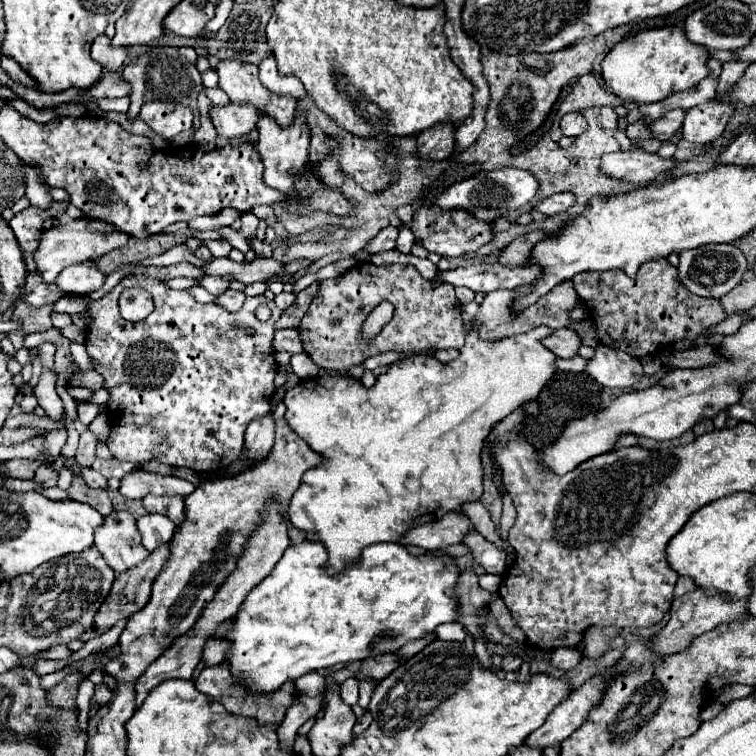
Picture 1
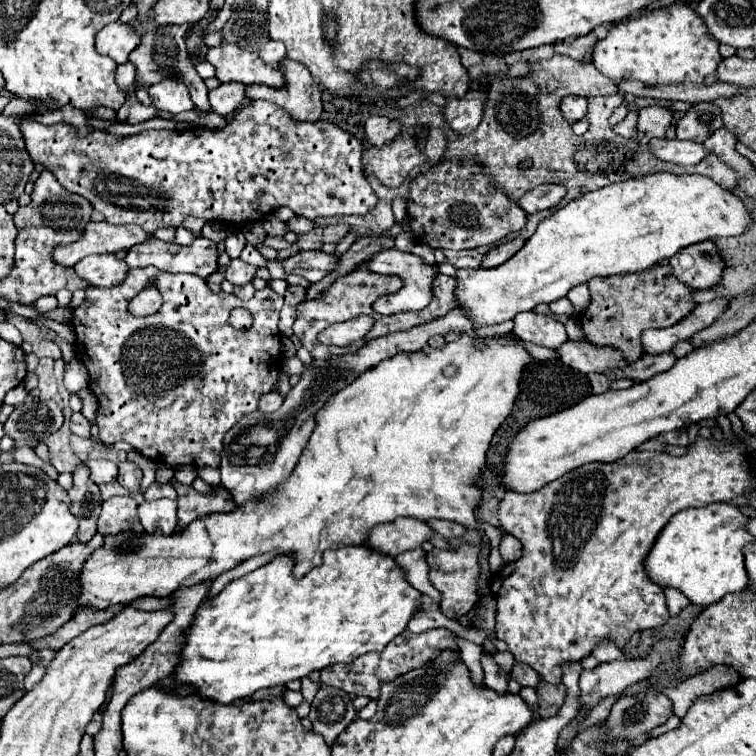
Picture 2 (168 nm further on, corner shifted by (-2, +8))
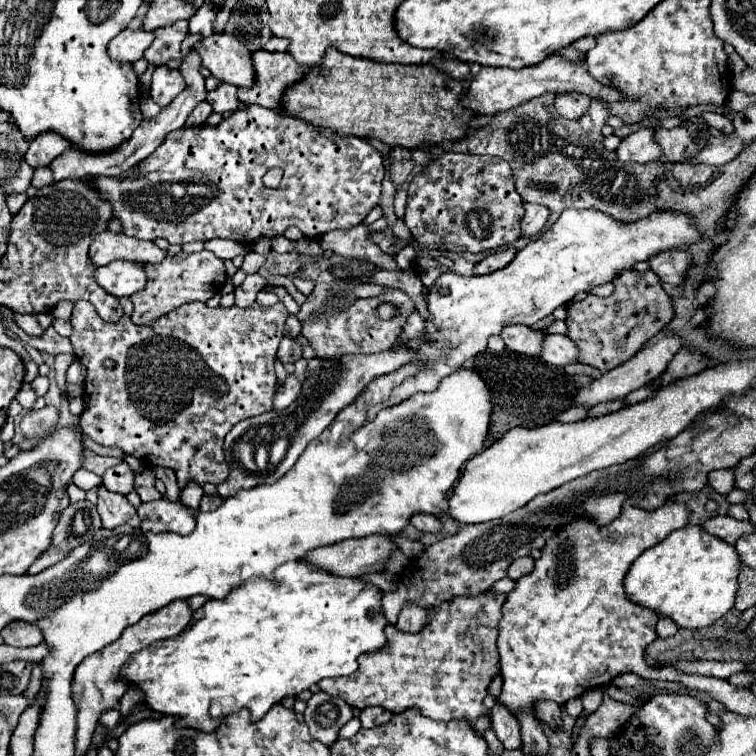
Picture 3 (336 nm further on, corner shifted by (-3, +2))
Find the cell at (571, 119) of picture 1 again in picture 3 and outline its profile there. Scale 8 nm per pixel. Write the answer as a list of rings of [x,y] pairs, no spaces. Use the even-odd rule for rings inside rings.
[[[560,93],[554,99],[554,107],[566,119],[580,119],[588,111],[590,101],[590,97],[584,97],[580,93]]]

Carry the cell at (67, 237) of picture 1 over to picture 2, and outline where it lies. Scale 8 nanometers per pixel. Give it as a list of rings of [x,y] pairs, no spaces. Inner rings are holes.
[[[107,221],[87,223],[81,239],[69,245],[59,245],[53,249],[53,259],[59,265],[73,267],[87,255],[93,253],[115,253],[121,249],[131,249],[137,243],[145,243],[149,235],[137,225],[111,225]]]

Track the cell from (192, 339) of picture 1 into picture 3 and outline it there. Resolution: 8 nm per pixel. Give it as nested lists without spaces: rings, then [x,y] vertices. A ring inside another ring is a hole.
[[[128,297],[122,299],[122,309],[124,309],[124,315],[120,321],[116,323],[106,323],[98,317],[98,313],[94,311],[94,307],[88,303],[88,301],[78,301],[74,303],[74,311],[72,311],[72,335],[70,335],[70,341],[74,345],[74,355],[86,365],[88,369],[88,375],[86,375],[86,381],[84,381],[84,401],[86,401],[86,409],[84,413],[80,415],[80,427],[82,431],[96,443],[100,445],[108,445],[108,447],[120,447],[124,453],[132,455],[132,457],[138,457],[142,459],[144,463],[148,465],[162,465],[162,467],[168,467],[176,473],[176,479],[178,479],[178,485],[180,489],[184,489],[190,481],[198,483],[200,487],[206,485],[206,483],[214,483],[214,485],[220,485],[222,481],[228,479],[230,475],[230,469],[226,465],[226,459],[224,459],[224,437],[228,435],[228,431],[242,419],[248,419],[248,417],[256,417],[258,413],[266,413],[266,411],[272,411],[272,397],[276,395],[276,387],[278,387],[278,381],[276,381],[276,373],[274,373],[274,359],[276,359],[276,349],[280,345],[280,341],[284,339],[284,323],[288,319],[288,311],[284,307],[284,303],[276,303],[272,307],[262,307],[258,303],[254,303],[252,307],[248,309],[240,309],[240,307],[232,307],[232,309],[222,309],[222,307],[216,307],[216,309],[210,309],[206,307],[204,303],[200,301],[194,301],[194,303],[188,303],[188,305],[182,305],[174,311],[170,311],[168,315],[162,315],[160,319],[156,319],[152,325],[134,325],[130,321],[130,315],[132,315],[132,301]],[[106,359],[112,359],[112,365],[106,367]]]

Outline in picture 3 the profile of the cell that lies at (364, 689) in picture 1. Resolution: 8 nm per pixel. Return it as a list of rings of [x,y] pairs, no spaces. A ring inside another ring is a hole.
[[[354,717],[352,721],[348,721],[348,723],[340,729],[338,739],[348,739],[348,737],[354,737],[358,731],[360,731],[360,721]]]

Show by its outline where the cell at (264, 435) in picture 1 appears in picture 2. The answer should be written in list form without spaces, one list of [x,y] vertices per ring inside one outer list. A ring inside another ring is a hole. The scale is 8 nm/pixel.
[[[271,391],[271,393],[267,393],[267,395],[261,397],[259,411],[261,413],[275,413],[281,407],[281,403],[283,403],[283,397],[279,395],[279,391]]]

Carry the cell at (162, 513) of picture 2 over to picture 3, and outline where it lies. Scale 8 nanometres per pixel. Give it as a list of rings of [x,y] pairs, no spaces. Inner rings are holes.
[[[170,499],[142,503],[138,507],[138,515],[142,519],[142,531],[174,531],[180,535],[188,535],[196,527],[194,511]]]

